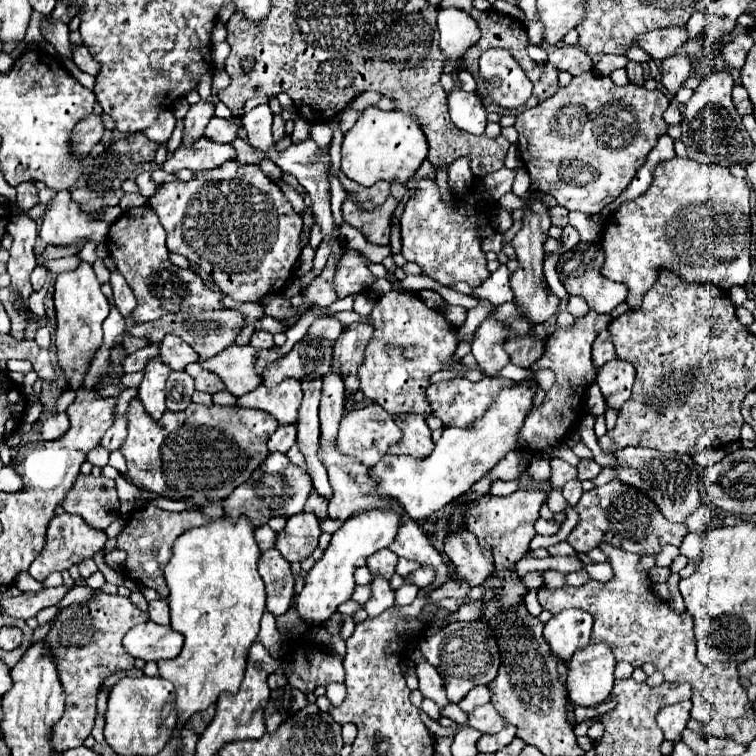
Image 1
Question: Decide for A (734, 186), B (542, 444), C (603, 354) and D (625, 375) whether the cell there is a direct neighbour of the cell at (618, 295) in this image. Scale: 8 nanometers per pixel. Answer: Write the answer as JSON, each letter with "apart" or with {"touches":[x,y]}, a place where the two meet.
{"A":{"touches":[610,278]},"B":{"touches":[598,312]},"C":"apart","D":"apart"}

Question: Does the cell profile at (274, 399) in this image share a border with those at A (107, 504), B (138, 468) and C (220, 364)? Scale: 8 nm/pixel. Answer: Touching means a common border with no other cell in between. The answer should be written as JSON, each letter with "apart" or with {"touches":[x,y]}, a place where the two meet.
{"A":"apart","B":{"touches":[260,410]},"C":{"touches":[249,391]}}

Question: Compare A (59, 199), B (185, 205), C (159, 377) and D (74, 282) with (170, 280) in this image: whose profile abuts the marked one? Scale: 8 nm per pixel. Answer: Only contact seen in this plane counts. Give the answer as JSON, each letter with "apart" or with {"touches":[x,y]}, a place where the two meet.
{"A":{"touches":[108,234]},"B":{"touches":[161,225]},"C":"apart","D":"apart"}

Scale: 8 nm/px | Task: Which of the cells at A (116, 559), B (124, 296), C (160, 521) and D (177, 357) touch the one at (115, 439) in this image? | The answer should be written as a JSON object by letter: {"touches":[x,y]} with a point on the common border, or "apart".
{"A":"apart","B":"apart","C":"apart","D":"apart"}

